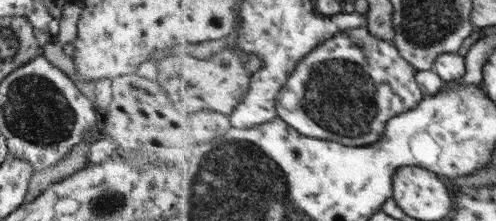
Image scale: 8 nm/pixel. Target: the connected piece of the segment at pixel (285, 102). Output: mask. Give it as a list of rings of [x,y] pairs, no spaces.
[[[367,27],[344,30],[343,32],[338,32],[333,38],[327,40],[327,42],[317,47],[313,52],[310,52],[310,54],[306,55],[306,58],[296,66],[296,69],[291,73],[287,81],[285,89],[279,94],[275,108],[278,112],[278,118],[287,121],[291,128],[295,128],[295,130],[297,130],[299,134],[303,134],[303,136],[317,138],[319,140],[331,140],[349,146],[374,144],[383,139],[387,122],[391,121],[391,119],[395,119],[399,115],[403,115],[403,113],[413,111],[413,109],[419,107],[419,103],[424,100],[425,95],[416,79],[418,71],[415,65],[402,57],[402,53],[399,52],[398,45],[394,40],[381,40],[379,37],[373,36]]]

